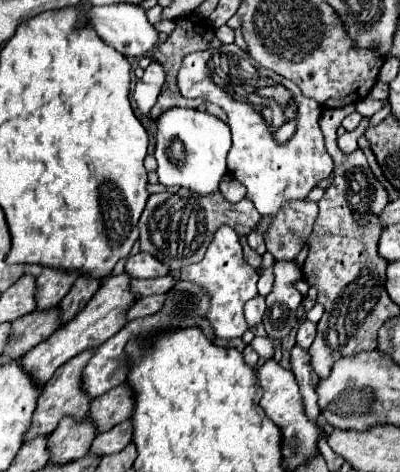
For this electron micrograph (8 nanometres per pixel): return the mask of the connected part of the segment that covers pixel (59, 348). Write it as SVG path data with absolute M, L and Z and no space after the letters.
M125 272L105 280L101 284L101 288L97 290L97 294L87 302L83 312L79 312L79 316L75 316L75 320L71 320L71 324L63 324L63 328L57 328L57 332L53 332L47 340L43 340L43 344L37 344L35 348L31 348L31 352L27 352L27 356L23 356L25 370L29 374L33 374L33 378L39 384L45 384L53 376L53 372L61 364L65 364L69 358L77 356L79 352L83 352L87 348L97 348L105 340L109 340L113 334L117 334L127 322L125 310L135 300L135 296L129 292L129 280L131 280L131 276Z

